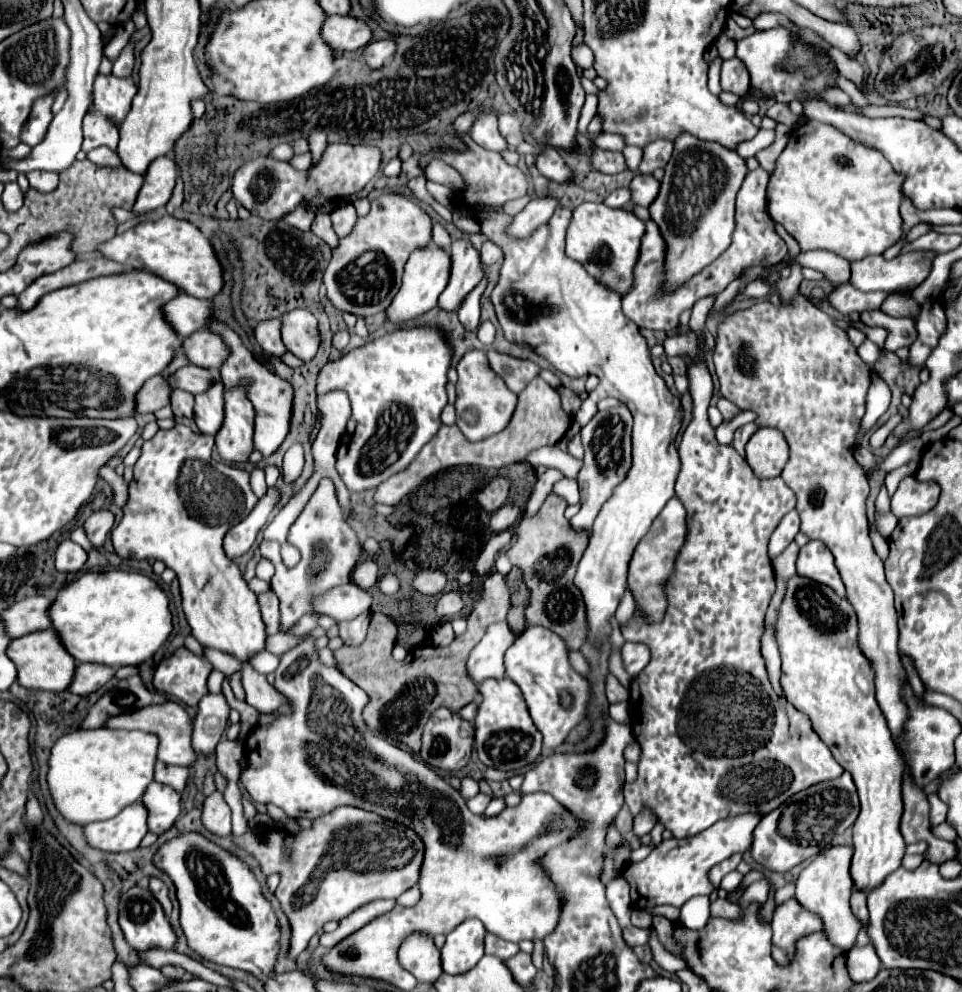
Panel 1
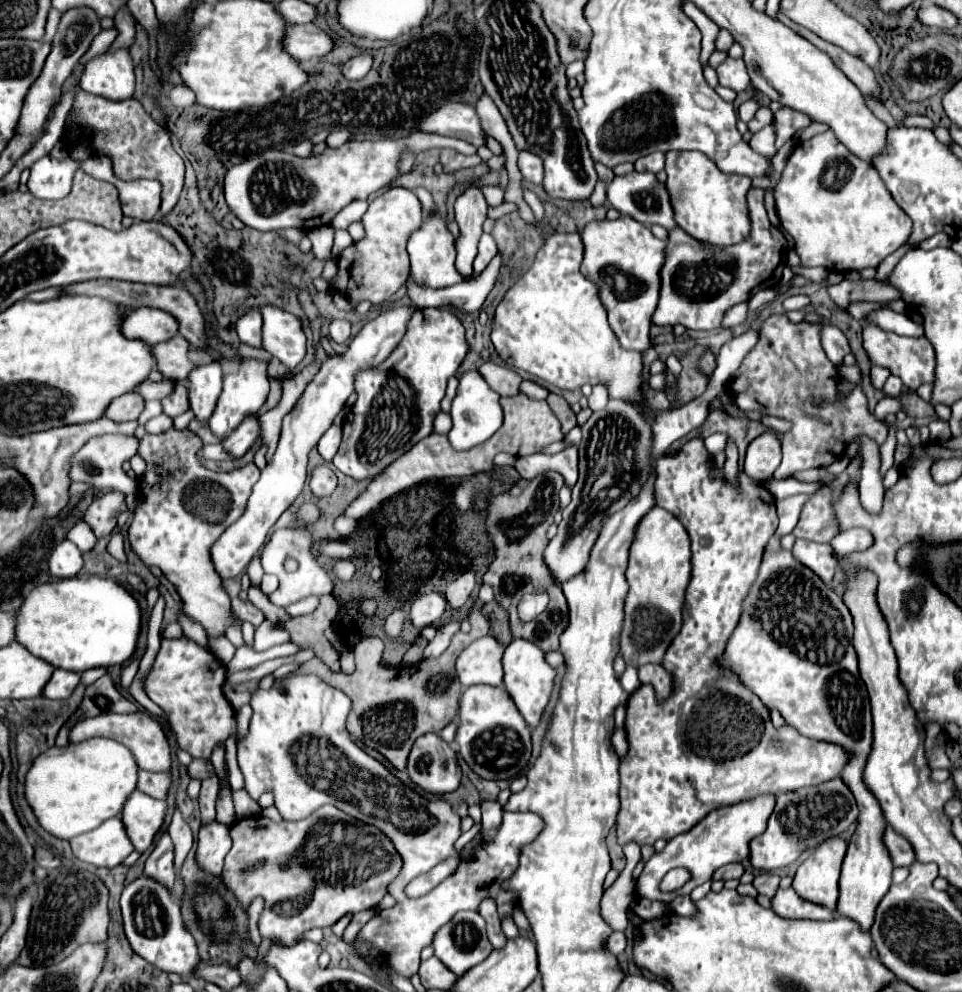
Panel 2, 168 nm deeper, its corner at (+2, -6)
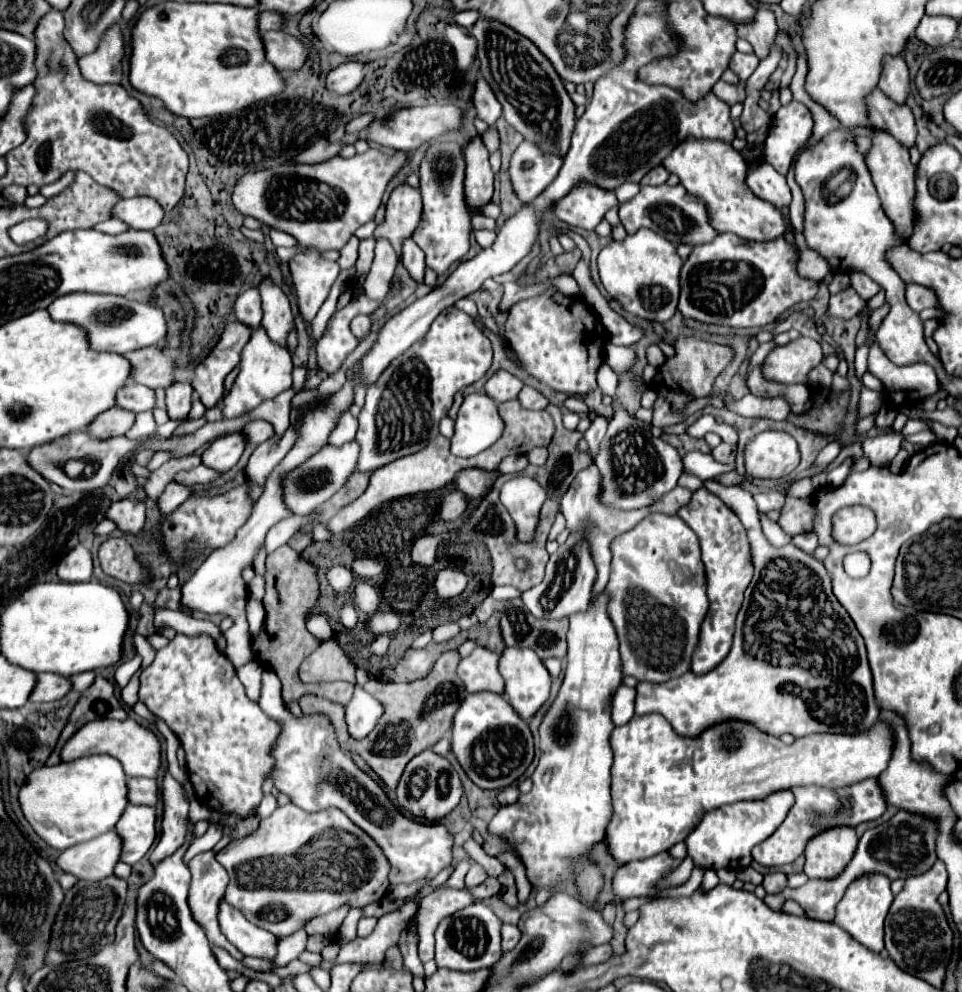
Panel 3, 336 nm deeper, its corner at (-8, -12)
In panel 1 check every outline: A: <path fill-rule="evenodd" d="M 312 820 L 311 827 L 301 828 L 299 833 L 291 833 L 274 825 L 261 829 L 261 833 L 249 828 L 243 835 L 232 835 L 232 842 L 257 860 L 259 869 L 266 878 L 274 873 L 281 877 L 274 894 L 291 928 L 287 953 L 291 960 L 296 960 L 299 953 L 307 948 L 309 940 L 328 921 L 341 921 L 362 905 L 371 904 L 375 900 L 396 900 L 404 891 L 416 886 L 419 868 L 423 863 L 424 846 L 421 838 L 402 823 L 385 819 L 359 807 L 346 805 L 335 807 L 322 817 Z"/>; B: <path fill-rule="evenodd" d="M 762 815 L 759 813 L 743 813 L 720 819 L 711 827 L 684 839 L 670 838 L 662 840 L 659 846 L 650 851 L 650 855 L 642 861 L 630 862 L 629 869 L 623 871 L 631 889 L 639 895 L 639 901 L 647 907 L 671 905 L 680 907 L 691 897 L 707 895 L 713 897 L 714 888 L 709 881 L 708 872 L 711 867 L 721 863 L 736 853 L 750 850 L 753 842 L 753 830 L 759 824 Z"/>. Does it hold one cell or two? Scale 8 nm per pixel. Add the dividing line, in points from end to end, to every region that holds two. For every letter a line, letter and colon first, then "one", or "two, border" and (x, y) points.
A: one
B: one

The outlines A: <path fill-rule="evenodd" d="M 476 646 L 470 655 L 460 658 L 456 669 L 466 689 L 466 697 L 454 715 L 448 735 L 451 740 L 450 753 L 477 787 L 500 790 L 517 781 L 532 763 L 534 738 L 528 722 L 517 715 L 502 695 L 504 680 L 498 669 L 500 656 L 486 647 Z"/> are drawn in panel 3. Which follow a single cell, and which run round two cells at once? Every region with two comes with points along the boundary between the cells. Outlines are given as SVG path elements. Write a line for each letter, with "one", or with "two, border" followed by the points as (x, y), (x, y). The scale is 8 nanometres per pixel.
A: two, border (466, 694), (480, 690), (501, 694)

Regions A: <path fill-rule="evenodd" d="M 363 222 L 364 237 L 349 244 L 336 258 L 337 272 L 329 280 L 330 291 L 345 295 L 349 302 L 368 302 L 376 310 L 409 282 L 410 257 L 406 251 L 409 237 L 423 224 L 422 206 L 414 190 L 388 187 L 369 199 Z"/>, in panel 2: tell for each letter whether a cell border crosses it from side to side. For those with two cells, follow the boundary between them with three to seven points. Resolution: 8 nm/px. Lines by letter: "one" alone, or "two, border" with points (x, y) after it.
A: one

